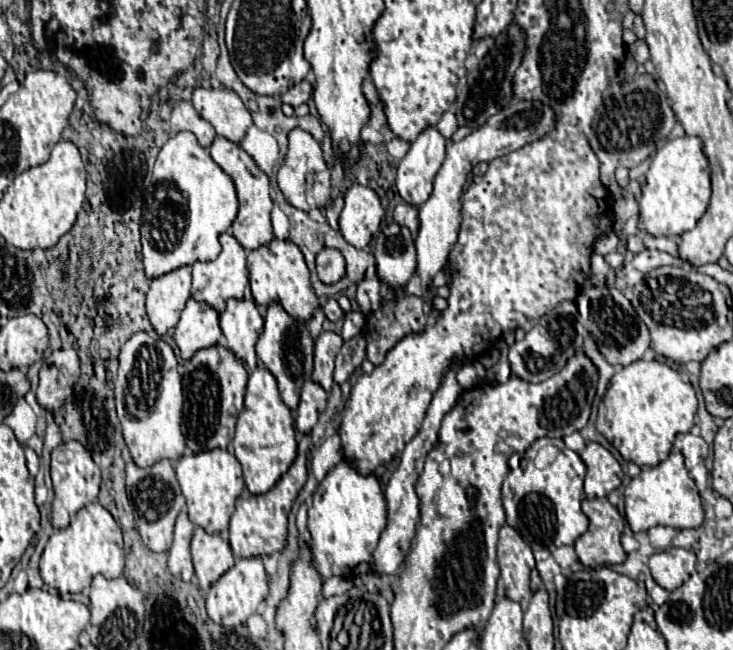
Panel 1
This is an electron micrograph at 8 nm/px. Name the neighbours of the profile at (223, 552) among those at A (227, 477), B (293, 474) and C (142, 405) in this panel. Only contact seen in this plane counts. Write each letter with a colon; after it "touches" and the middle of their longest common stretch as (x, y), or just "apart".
A: touches (209, 532)
B: touches (230, 547)
C: apart

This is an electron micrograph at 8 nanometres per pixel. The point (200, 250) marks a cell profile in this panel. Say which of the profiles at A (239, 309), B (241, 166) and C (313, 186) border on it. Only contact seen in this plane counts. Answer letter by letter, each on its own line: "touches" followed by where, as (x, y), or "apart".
A: apart
B: touches (232, 182)
C: apart

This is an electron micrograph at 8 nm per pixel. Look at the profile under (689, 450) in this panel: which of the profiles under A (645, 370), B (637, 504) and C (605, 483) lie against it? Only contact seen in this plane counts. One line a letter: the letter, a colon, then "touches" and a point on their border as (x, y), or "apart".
A: touches (680, 433)
B: touches (683, 457)
C: apart

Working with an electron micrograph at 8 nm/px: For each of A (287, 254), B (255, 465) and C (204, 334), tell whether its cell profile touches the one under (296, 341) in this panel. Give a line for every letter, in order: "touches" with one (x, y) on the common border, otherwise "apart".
A: touches (285, 312)
B: touches (278, 388)
C: apart

